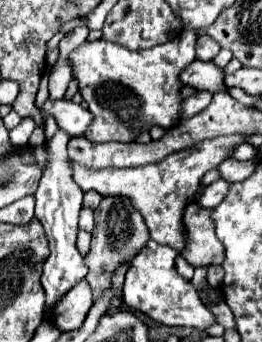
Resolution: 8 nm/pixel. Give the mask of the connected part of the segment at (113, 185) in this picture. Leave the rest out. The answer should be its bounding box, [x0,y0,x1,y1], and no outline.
[71,136,243,250]

